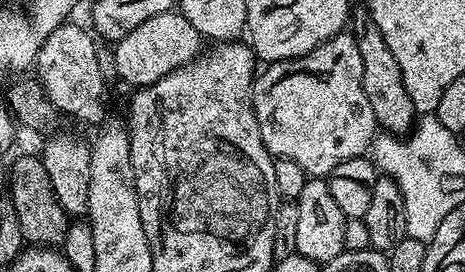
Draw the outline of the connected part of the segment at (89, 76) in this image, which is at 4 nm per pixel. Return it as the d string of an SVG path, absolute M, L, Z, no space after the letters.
M70 20L63 22L47 38L41 39L36 77L59 115L66 117L67 114L78 122L101 124L108 118L106 114L108 84L103 76L100 76L99 65L96 64L96 38L85 25L73 26L72 23Z

